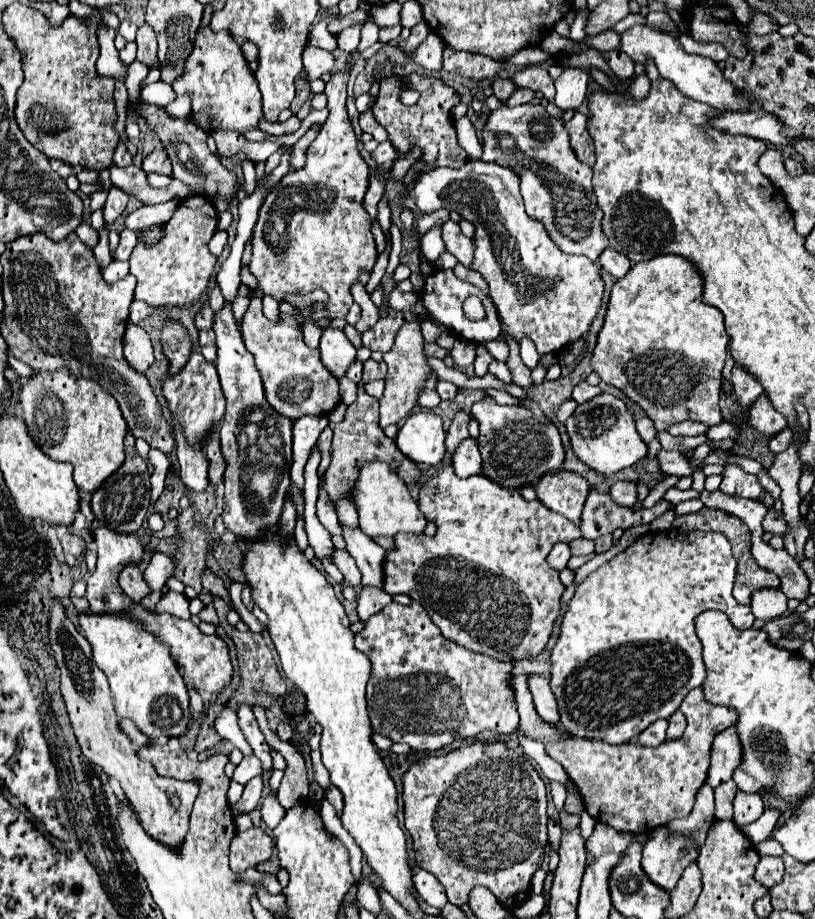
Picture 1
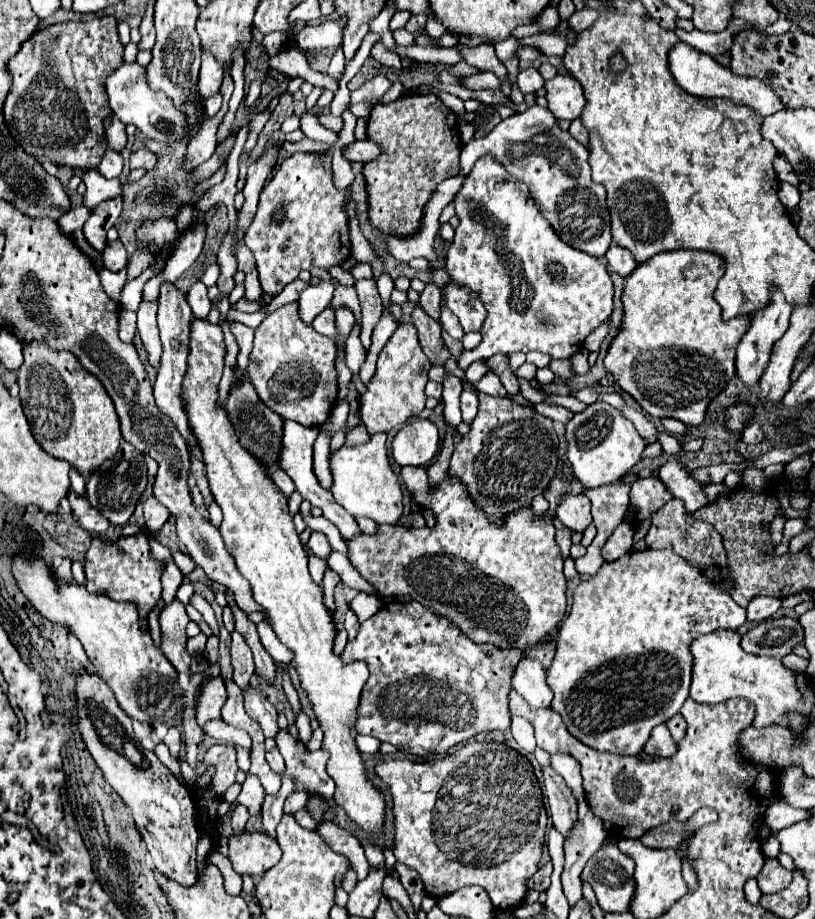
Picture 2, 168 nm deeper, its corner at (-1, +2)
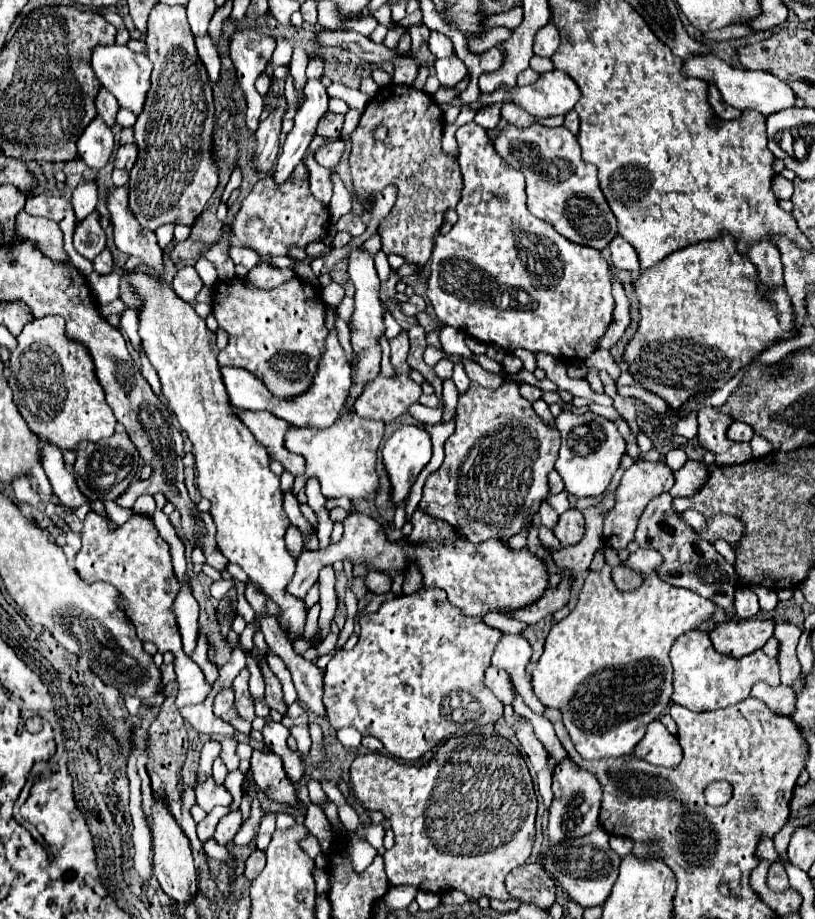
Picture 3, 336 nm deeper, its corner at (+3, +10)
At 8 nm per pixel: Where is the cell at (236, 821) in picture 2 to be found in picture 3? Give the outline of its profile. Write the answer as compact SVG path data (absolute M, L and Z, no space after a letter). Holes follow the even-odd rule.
M232 810L232 812L228 812L228 814L218 822L216 832L214 832L214 836L212 836L212 838L214 838L218 844L226 846L226 844L230 844L230 842L232 842L232 838L234 838L234 836L236 836L236 832L240 830L240 826L242 826L240 810Z

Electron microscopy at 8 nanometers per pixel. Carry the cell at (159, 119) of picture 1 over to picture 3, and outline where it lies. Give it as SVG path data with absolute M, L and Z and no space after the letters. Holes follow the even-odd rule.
M118 44L96 46L92 50L92 68L94 68L100 84L108 92L114 94L114 98L118 100L120 106L132 110L134 114L142 112L146 92L150 90L150 72L152 72L152 62L144 54L136 54L136 52L128 50L128 46L118 46Z

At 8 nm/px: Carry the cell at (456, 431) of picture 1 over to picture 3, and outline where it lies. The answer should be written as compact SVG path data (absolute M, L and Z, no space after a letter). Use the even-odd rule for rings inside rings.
M456 362L456 366L454 366L454 376L452 376L452 380L454 380L454 384L456 384L456 388L458 388L460 394L464 394L464 392L468 390L468 386L470 386L468 376L466 376L464 368L462 368L458 362Z

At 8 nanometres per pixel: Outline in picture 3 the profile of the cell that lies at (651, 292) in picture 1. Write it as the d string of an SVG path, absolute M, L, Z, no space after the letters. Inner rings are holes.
M726 232L714 240L672 252L662 262L642 272L634 282L640 304L640 326L624 354L630 374L642 388L658 394L672 408L680 408L692 396L706 396L722 388L740 368L754 362L762 350L798 334L798 328L792 328L792 302L788 300L784 286L772 288L772 296L768 290L768 286L758 282L756 266L748 256L738 254L734 238Z

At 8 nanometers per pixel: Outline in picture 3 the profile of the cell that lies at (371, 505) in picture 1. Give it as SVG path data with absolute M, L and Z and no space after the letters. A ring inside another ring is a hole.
M344 412L336 418L336 422L328 428L296 428L296 426L290 426L286 436L284 436L284 446L290 450L290 452L296 452L300 456L304 456L306 460L306 472L302 476L298 476L294 480L293 492L297 496L298 490L303 488L308 478L316 478L322 486L322 494L326 498L332 498L332 496L346 496L350 500L356 500L356 498L364 498L364 496L370 496L378 490L378 474L376 474L376 450L378 450L378 444L384 436L384 422L380 420L364 420L360 416L356 416L354 412Z

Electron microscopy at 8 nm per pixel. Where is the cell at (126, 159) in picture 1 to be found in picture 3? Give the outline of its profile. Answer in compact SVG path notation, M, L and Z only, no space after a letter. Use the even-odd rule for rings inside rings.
M100 88L98 96L96 96L96 110L98 110L98 114L104 118L104 122L108 126L112 126L116 122L118 104L116 104L116 98L106 88Z

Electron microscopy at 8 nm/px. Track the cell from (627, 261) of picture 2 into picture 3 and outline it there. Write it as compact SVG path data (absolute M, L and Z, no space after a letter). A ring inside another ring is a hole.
M616 236L610 242L610 250L612 250L612 264L616 268L628 270L628 272L638 272L638 256L636 256L636 250L622 236Z

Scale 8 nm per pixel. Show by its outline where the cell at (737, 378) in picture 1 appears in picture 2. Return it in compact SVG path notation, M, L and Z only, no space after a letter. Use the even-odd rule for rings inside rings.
M778 292L772 294L770 306L766 306L764 310L754 314L754 318L750 322L750 328L744 334L744 338L742 338L742 342L740 342L738 350L736 350L736 374L748 388L756 388L758 386L758 380L764 374L768 362L770 362L770 354L772 354L774 342L778 342L780 336L784 336L784 332L788 330L790 314L792 314L792 306Z

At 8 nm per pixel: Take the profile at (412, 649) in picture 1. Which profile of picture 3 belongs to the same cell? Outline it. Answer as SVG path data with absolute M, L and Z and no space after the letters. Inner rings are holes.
M422 588L414 594L386 600L376 612L360 618L358 644L350 652L340 650L328 662L324 706L330 724L336 730L354 726L362 736L378 738L392 756L412 762L444 738L466 736L476 726L496 722L502 716L502 702L484 686L484 670L490 666L500 634L500 630L486 626L482 618L468 618L448 604L440 588Z

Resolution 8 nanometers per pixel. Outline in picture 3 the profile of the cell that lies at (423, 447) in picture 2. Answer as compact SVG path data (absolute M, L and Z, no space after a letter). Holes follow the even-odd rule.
M402 426L382 448L382 462L392 486L394 508L404 502L416 476L432 458L432 442L422 426Z

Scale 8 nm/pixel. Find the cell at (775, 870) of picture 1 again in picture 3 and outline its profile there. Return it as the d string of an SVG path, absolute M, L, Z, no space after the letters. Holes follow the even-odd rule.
M774 862L770 866L770 872L768 872L768 886L776 892L782 892L782 890L788 890L790 884L788 884L788 874L784 870L784 864L782 862Z

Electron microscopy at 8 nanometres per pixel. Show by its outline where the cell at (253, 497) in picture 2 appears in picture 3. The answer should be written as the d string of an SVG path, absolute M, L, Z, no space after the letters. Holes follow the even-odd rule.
M128 272L128 284L132 290L140 296L140 326L138 334L142 336L146 356L150 364L156 368L160 382L162 382L162 394L168 398L170 408L178 416L178 422L182 430L188 434L192 446L194 446L194 460L196 460L196 486L202 498L210 500L210 514L216 524L216 544L220 552L226 556L228 562L238 564L248 578L262 588L270 600L274 600L280 606L280 620L290 626L292 634L302 634L306 610L304 602L290 596L286 592L288 582L294 576L296 560L288 554L284 546L284 532L290 526L290 520L282 508L282 490L280 490L280 478L268 468L270 456L262 444L256 444L256 438L252 438L252 432L236 418L228 394L224 390L224 382L218 370L218 348L216 348L216 334L208 332L204 320L194 312L194 308L180 300L168 284L162 284L154 276L146 272Z

